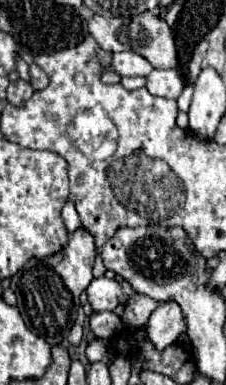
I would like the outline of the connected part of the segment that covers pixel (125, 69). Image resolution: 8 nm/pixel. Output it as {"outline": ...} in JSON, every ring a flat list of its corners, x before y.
{"outline":[[119,52,119,54,113,54,105,70,113,70,119,76,147,76,153,70,153,66,135,52]]}

